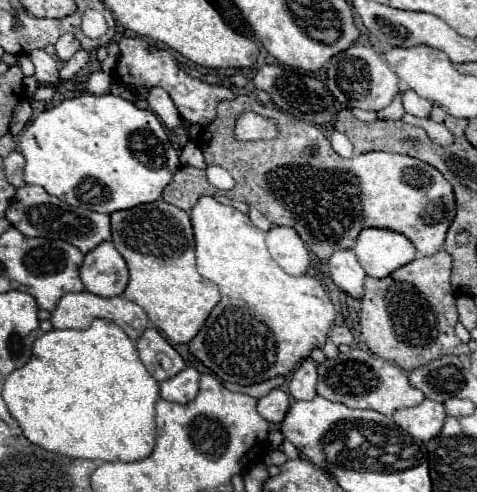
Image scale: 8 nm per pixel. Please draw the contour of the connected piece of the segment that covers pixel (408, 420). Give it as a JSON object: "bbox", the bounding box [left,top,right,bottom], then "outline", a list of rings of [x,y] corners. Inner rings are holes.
{"bbox":[393,399,447,441],"outline":[[[423,399],[421,405],[407,407],[407,409],[393,413],[393,421],[401,429],[409,431],[413,437],[421,441],[433,439],[441,431],[445,417],[447,415],[445,415],[443,405],[437,401],[429,401],[429,399]]]}

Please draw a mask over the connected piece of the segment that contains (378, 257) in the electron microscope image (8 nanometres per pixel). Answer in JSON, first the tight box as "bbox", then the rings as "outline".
{"bbox":[353,229,417,279],"outline":[[[363,229],[353,251],[365,273],[377,279],[391,275],[397,267],[417,257],[413,243],[405,235],[389,229]]]}

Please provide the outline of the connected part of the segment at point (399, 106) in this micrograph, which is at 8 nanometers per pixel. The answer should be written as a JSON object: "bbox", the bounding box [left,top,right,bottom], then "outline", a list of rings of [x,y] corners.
{"bbox":[377,95,405,119],"outline":[[[397,95],[389,107],[385,107],[377,113],[377,117],[379,119],[401,119],[403,113],[405,111],[403,111],[403,103],[401,103],[401,95]]]}

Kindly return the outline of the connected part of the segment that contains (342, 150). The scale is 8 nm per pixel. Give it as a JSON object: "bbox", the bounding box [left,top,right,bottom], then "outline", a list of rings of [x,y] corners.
{"bbox":[329,131,353,157],"outline":[[[333,131],[329,139],[331,139],[333,149],[335,149],[335,151],[337,151],[341,157],[353,157],[353,145],[349,143],[349,139],[347,139],[343,133]]]}

